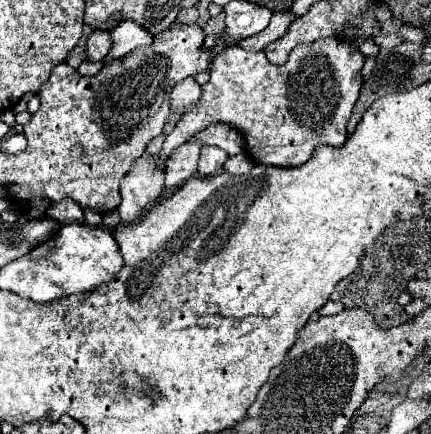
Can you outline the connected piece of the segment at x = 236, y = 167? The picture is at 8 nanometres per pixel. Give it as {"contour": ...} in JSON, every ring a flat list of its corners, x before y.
{"contour":[[239,153,239,155,227,157,223,169,225,169,229,175,233,175,233,177,247,175,247,173,251,173,251,169,253,169,253,161,251,161,245,153]]}

